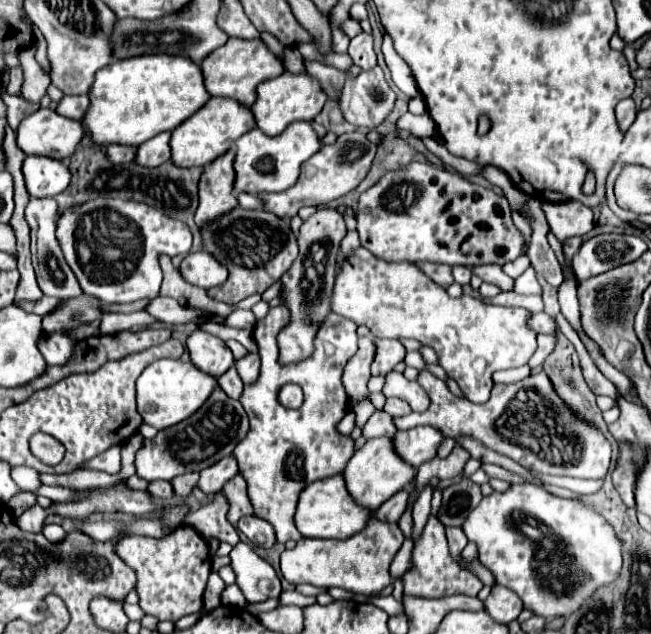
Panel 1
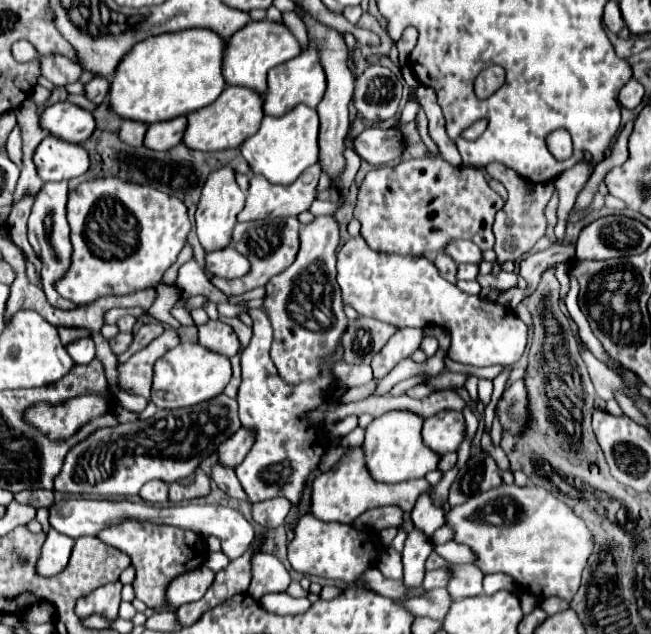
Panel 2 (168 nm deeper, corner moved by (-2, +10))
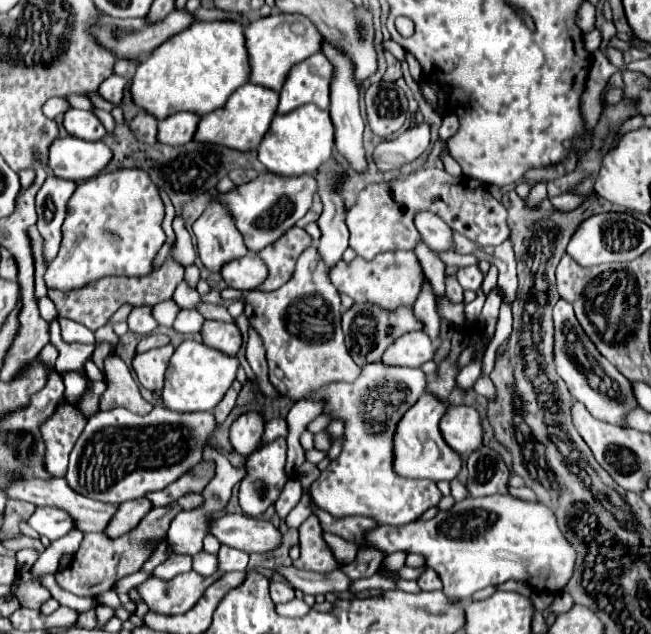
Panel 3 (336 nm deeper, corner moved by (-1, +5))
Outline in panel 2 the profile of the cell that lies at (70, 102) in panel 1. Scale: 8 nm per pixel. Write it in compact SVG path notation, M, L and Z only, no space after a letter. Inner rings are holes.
M94 77L86 83L86 97L94 103L102 103L110 91L110 81L106 77Z

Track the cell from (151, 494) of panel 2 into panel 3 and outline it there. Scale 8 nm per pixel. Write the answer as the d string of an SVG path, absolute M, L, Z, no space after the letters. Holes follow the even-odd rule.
M141 496L141 498L135 498L135 500L129 500L129 502L123 502L121 508L117 510L115 518L111 520L109 528L107 528L107 536L111 538L119 538L123 536L125 532L129 532L131 528L135 528L139 524L139 520L153 508L151 500Z

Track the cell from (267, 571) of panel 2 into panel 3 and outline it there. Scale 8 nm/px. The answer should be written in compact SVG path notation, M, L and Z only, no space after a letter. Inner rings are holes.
M271 582L269 594L271 594L271 600L273 600L275 604L279 604L279 602L289 602L289 600L295 598L295 590L293 590L289 584L283 584L283 582Z

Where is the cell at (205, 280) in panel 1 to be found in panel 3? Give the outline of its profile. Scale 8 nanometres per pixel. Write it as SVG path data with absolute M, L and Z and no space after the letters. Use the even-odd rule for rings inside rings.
M243 256L227 262L221 268L221 276L231 288L253 290L267 278L267 266L257 256Z

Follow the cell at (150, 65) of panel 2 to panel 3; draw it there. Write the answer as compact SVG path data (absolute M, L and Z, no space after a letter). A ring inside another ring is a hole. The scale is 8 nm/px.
M193 22L191 28L171 36L155 48L139 66L131 80L135 106L165 120L173 112L209 114L223 106L229 94L247 82L249 64L243 24L237 22Z

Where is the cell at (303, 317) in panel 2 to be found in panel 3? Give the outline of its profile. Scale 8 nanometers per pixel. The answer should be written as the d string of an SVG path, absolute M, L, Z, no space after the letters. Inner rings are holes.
M309 246L297 260L295 272L289 282L273 292L253 290L245 296L245 316L261 334L263 344L267 348L269 362L269 380L271 384L285 396L301 400L309 398L313 392L331 382L355 382L361 374L361 368L353 362L353 358L345 352L345 336L341 330L341 298L333 282L329 280L329 270L319 250Z

